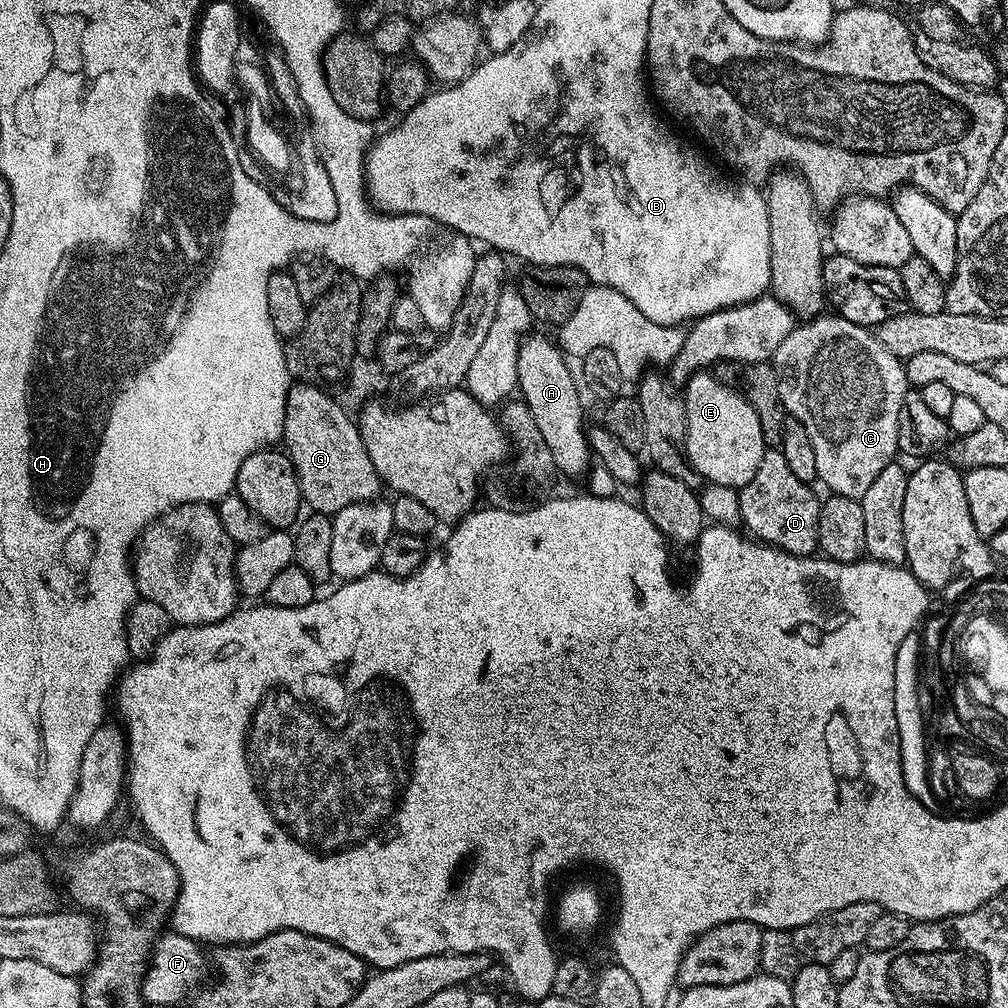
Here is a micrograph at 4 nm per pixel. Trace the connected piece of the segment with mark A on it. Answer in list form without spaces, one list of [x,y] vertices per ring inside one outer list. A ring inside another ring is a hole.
[[[529,335],[518,350],[519,395],[530,410],[538,431],[546,446],[550,446],[550,458],[557,473],[583,477],[589,471],[590,449],[584,424],[584,408],[580,405],[580,392],[576,380],[568,369],[565,353],[544,336]]]

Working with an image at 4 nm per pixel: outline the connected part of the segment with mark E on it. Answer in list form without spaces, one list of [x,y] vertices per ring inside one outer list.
[[[708,370],[695,372],[682,388],[682,403],[684,405],[684,452],[692,463],[693,470],[701,481],[717,484],[718,486],[730,486],[737,490],[746,486],[754,474],[758,474],[758,466],[762,466],[762,458],[766,451],[764,435],[762,434],[762,422],[758,422],[758,414],[754,406],[745,399],[741,393],[729,384],[724,384],[715,374]]]

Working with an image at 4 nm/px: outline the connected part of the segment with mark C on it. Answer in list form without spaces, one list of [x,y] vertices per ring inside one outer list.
[[[821,314],[793,328],[791,334],[786,338],[786,342],[782,342],[782,346],[778,346],[770,363],[776,370],[778,394],[782,406],[786,410],[790,410],[791,415],[800,420],[802,426],[806,426],[806,434],[810,434],[810,442],[814,446],[814,459],[818,466],[817,481],[821,485],[824,483],[829,488],[827,490],[829,493],[838,496],[857,498],[864,496],[866,489],[874,482],[874,478],[878,478],[878,474],[882,474],[882,470],[886,470],[886,466],[893,463],[898,456],[898,410],[902,410],[902,398],[906,398],[906,394],[910,390],[905,365],[897,356],[890,354],[890,350],[886,350],[886,346],[882,346],[882,342],[878,342],[876,335],[865,325],[855,324],[835,314]]]

